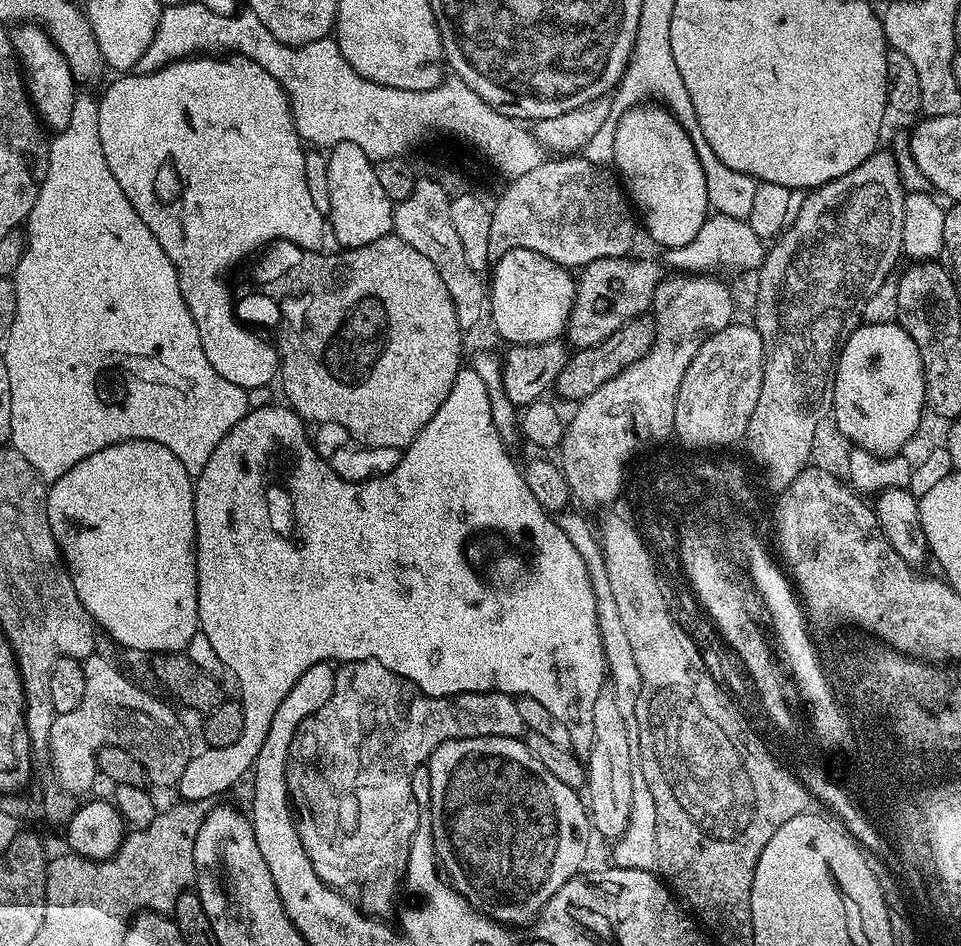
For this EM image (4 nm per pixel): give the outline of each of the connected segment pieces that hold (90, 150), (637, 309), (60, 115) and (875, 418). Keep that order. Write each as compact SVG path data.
M56 134L53 135L56 137L51 137L48 162L40 180L40 193L26 221L24 253L14 275L18 314L14 314L14 326L6 341L8 349L2 352L2 358L6 362L6 374L10 374L11 447L20 452L22 458L30 462L30 466L34 466L36 473L45 482L62 478L62 474L78 466L82 458L90 458L90 454L98 454L98 450L106 450L106 446L120 444L123 440L158 442L166 446L166 450L170 450L170 454L174 454L174 458L178 458L178 462L182 462L182 466L186 466L188 472L199 474L206 466L206 462L210 462L210 454L218 450L218 442L222 442L222 438L226 438L229 430L249 412L249 389L234 386L234 382L226 382L226 378L222 378L218 370L210 366L206 350L202 350L202 338L198 338L198 326L194 326L194 318L182 298L176 267L170 262L166 250L158 246L158 238L150 234L146 222L138 218L130 204L124 204L124 224L120 224L120 236L116 236L120 252L116 252L112 236L104 236L104 232L112 232L112 228L108 228L108 220L100 220L100 216L80 216L80 220L64 220L64 224L60 224L60 216L56 216L56 180L100 180L100 184L96 184L96 192L122 192L122 186L118 186L118 182L114 182L114 174L110 174L110 166L102 154L102 142L95 134L64 135L68 134Z
M632 254L604 257L582 268L566 329L567 343L573 349L589 348L602 342L602 338L610 338L614 330L651 309L654 292L662 279L661 265L652 260L635 260L634 257Z
M21 23L11 29L10 35L14 55L22 69L23 79L26 81L26 91L43 127L48 130L67 129L64 127L71 122L72 111L76 108L78 85L72 77L72 71L64 55L56 49L56 43L48 36L48 33L37 25Z
M864 322L861 325L861 328L856 328L853 332L851 329L847 333L839 349L838 359L834 364L836 381L832 391L831 415L835 417L842 434L853 445L870 450L875 456L894 456L915 434L916 427L920 424L920 415L926 412L922 358L918 354L918 346L914 346L914 338L910 338L910 334L899 322Z

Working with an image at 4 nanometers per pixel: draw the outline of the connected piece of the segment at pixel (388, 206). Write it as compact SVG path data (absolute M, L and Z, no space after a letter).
M342 142L335 144L327 153L328 177L330 178L330 210L326 213L330 221L330 232L336 235L341 249L360 248L370 242L378 242L378 238L389 235L392 232L392 210L394 201L382 190L378 183L376 165L354 142Z

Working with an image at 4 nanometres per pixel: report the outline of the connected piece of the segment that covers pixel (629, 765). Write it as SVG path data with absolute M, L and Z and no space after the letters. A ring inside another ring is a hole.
M611 690L600 692L598 702L594 702L594 726L592 729L594 730L594 746L586 757L588 773L586 807L590 813L591 827L595 831L597 828L609 842L615 842L627 830L632 813L634 749L630 746L626 722L618 711L618 702Z

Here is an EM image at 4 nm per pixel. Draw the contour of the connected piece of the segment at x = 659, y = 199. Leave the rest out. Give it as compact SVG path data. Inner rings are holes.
M641 102L619 113L614 130L612 164L622 181L627 199L634 205L639 219L644 219L643 231L653 239L654 245L661 249L673 248L686 246L686 242L694 239L694 234L698 234L702 222L710 215L706 176L688 131L667 108L656 102Z

